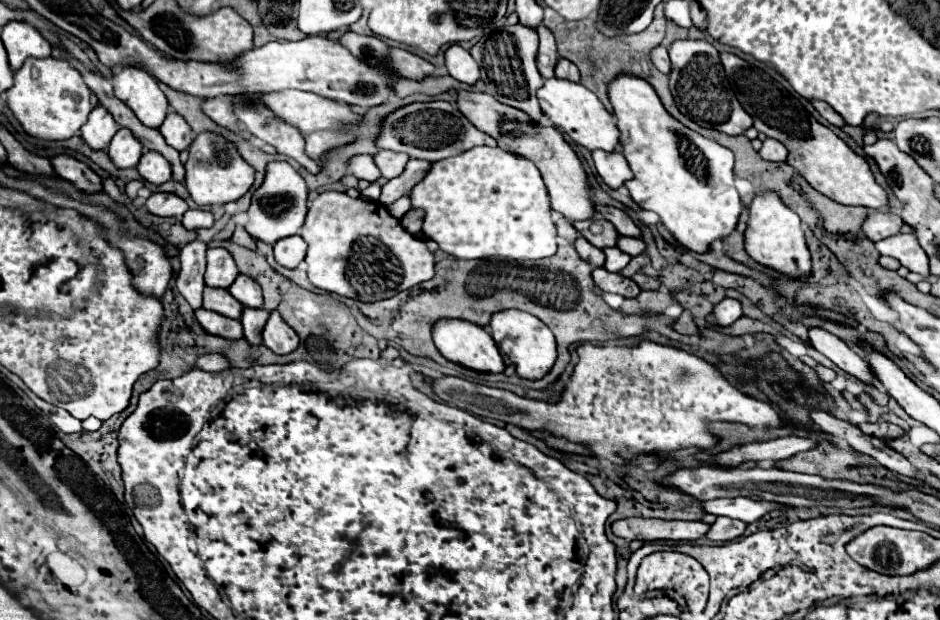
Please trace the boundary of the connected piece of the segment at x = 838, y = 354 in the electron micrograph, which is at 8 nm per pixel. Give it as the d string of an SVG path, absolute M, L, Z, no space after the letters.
M808 327L808 339L814 349L818 349L822 355L834 361L840 369L858 377L864 383L872 383L872 373L868 363L854 349L850 349L842 339L838 339L836 335L832 335L822 327Z

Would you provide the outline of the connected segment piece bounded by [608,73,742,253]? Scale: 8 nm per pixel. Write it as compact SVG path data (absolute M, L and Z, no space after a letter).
M620 73L608 83L608 99L614 109L616 125L620 129L620 145L626 161L630 163L634 177L624 183L630 191L630 197L648 211L654 211L660 215L666 229L688 249L692 251L706 251L714 239L726 237L734 231L738 217L742 213L742 201L734 187L734 153L730 149L724 149L724 145L716 143L714 139L708 139L686 125L682 125L678 119L674 119L662 105L660 97L656 95L656 89L652 89L646 79L632 75L632 73Z

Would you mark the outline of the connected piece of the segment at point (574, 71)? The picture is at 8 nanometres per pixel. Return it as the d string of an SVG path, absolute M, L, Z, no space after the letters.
M560 57L560 59L558 59L558 63L556 63L556 75L558 75L558 77L562 77L562 79L580 81L580 73L578 73L578 67L576 67L572 61L564 59L564 57Z

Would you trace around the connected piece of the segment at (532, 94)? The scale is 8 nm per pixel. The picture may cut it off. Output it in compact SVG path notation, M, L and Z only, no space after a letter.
M522 23L516 25L504 25L502 29L496 29L496 33L490 33L474 43L470 49L472 57L484 71L486 93L490 93L500 103L512 105L516 109L522 109L532 117L532 121L540 121L540 105L536 99L536 89L542 87L544 79L536 69L536 53L538 53L538 33L534 27L524 27Z

